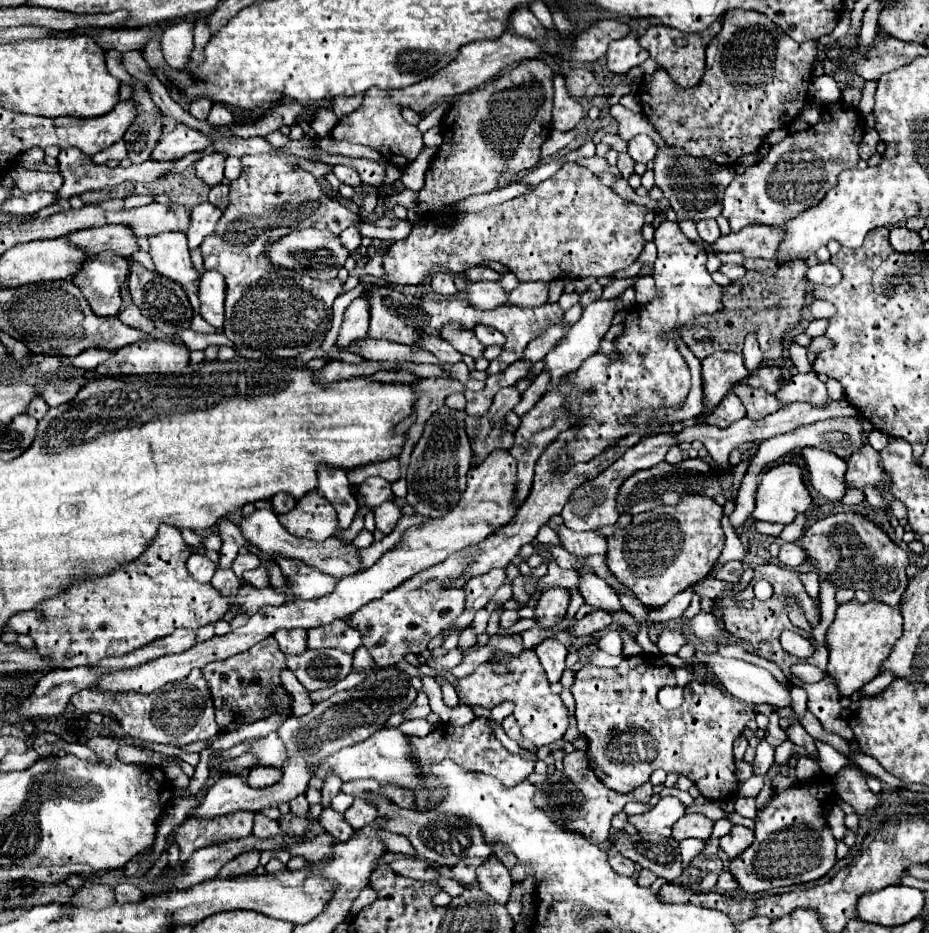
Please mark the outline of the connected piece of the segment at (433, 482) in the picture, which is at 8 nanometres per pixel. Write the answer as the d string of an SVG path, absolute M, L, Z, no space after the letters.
M447 406L439 408L425 424L425 432L413 448L411 464L407 470L407 504L413 506L415 514L419 516L425 518L443 516L445 512L457 506L465 490L473 450L469 448L469 438L463 420L465 412L457 412Z

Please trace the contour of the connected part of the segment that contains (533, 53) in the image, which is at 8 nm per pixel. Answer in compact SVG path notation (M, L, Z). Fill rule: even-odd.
M505 32L499 40L493 40L493 42L491 40L487 40L487 42L469 42L461 48L455 62L451 62L447 68L439 70L431 78L425 78L425 80L421 80L413 86L401 88L401 90L381 90L381 88L375 88L375 86L369 88L363 94L361 108L357 108L349 116L341 118L335 124L335 128L331 130L331 138L337 140L337 142L347 140L355 144L371 146L385 160L389 160L391 164L397 164L397 166L405 168L421 152L423 138L421 138L421 132L417 130L417 126L411 126L403 120L403 116L401 116L403 108L423 112L429 106L433 106L433 104L437 104L445 98L459 96L459 94L465 94L473 88L479 88L487 80L495 78L503 68L509 68L515 62L527 60L527 58L539 58L539 56L543 56L543 50L539 48L539 44L533 44L531 40L527 40L519 34L511 34L511 32Z

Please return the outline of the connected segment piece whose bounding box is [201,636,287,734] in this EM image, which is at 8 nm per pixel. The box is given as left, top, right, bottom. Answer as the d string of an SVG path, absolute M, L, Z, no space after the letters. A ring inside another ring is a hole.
M273 636L265 638L261 644L255 644L253 648L249 648L249 652L241 652L239 656L231 656L229 660L213 662L201 668L211 690L219 734L233 732L241 724L263 720L273 712L275 704L269 700L269 692L281 686L281 670L284 668L287 668L285 655Z

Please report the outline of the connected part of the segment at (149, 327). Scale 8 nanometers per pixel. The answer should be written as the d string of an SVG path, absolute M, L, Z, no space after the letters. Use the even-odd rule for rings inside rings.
M129 304L123 312L119 312L119 320L121 320L123 324L131 326L131 328L137 328L137 330L145 332L145 334L151 334L151 332L155 330L153 320L145 318L145 316L139 312L139 308L137 308L135 304Z

